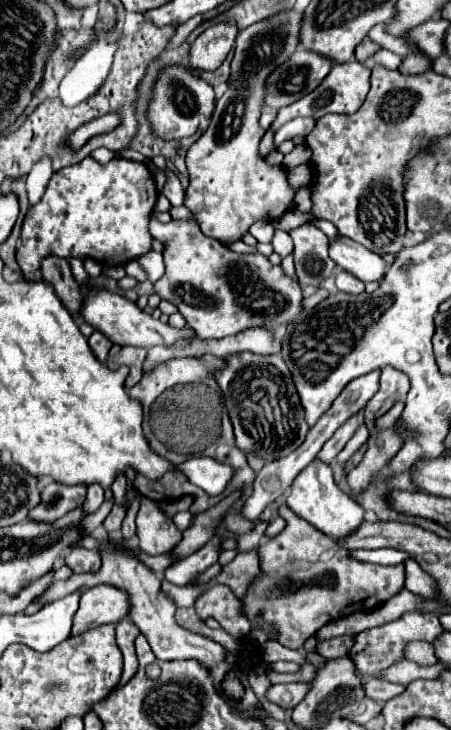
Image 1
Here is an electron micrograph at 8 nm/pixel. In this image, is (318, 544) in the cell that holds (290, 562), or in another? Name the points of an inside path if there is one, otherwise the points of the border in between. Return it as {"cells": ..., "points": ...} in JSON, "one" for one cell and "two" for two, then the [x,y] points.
{"cells":"one","points":[[300,546]]}

